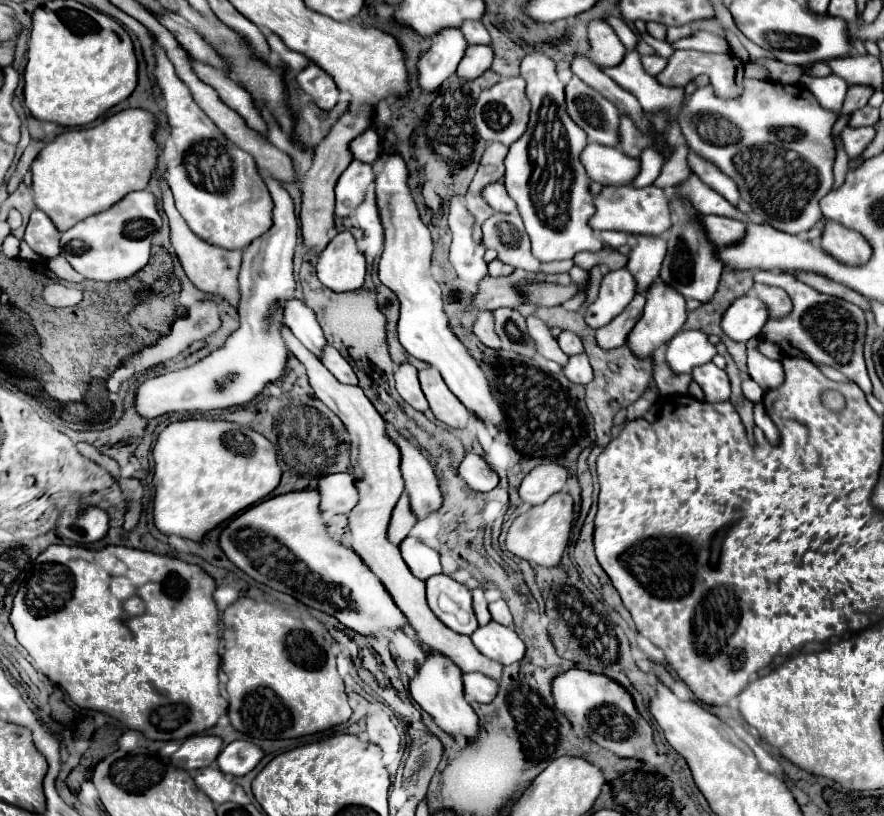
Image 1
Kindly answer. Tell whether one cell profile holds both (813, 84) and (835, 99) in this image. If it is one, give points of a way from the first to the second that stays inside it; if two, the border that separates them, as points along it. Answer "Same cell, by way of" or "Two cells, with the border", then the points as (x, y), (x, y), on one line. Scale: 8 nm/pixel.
Same cell, by way of (824, 90)

